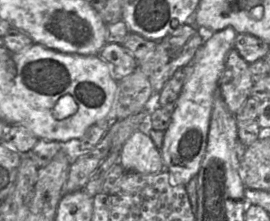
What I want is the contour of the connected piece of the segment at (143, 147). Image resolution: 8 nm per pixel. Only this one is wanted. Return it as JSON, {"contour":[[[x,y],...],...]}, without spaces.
{"contour":[[[139,130],[123,144],[119,163],[126,172],[153,174],[164,170],[160,149],[147,134]]]}

